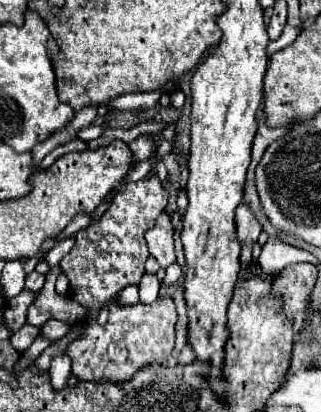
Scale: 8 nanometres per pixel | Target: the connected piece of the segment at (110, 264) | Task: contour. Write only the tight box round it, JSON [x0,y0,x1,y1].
[61,177,177,383]

